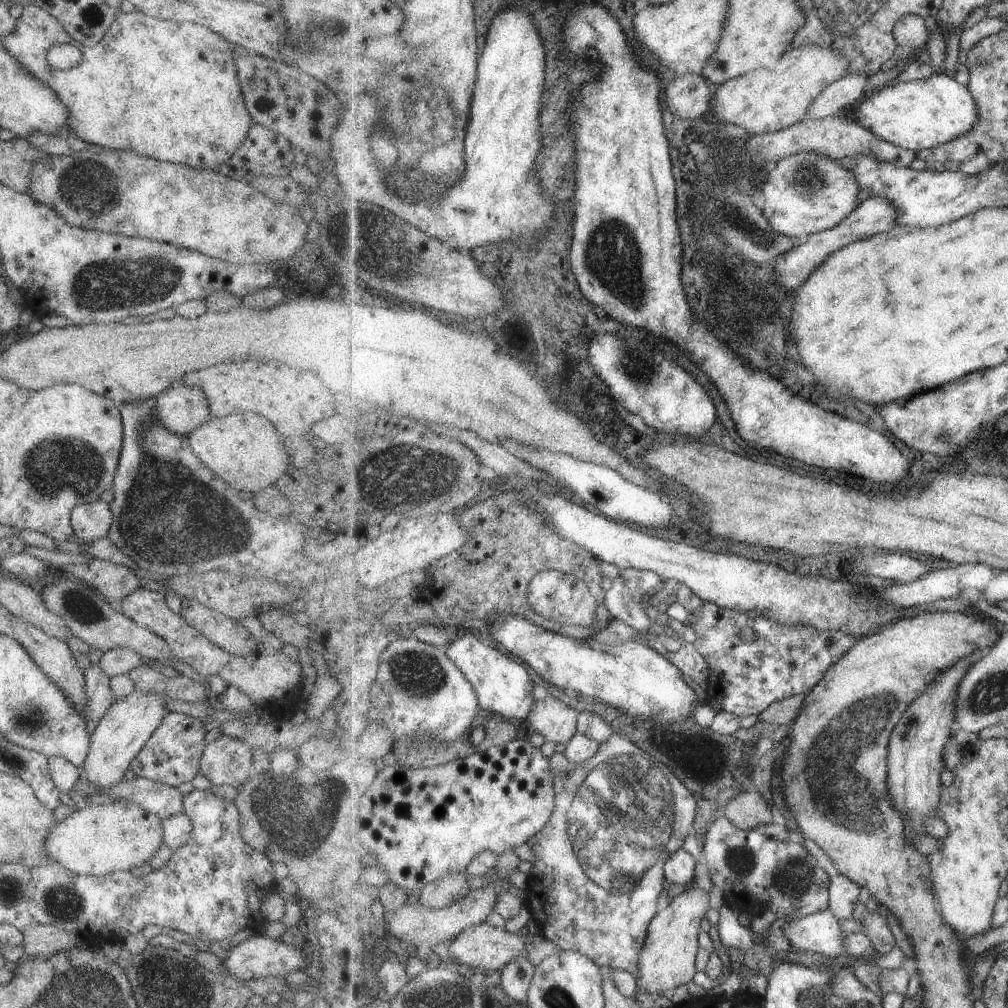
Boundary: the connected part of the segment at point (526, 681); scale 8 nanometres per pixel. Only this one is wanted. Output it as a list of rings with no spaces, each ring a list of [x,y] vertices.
[[[458,630],[453,644],[447,646],[447,656],[451,657],[475,686],[483,712],[496,718],[527,723],[527,716],[533,710],[536,701],[533,696],[535,683],[531,681],[529,668],[525,668],[525,664],[519,664],[517,660],[505,656],[501,651],[501,648],[497,650],[481,642],[477,633],[473,631]]]

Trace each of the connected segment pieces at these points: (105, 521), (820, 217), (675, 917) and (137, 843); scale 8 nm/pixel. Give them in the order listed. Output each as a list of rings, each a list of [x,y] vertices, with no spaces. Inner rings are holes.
[[[100,498],[92,503],[73,506],[70,514],[70,523],[73,539],[83,546],[91,544],[107,536],[113,522],[110,503]]]
[[[799,152],[783,158],[768,174],[763,186],[763,210],[776,232],[804,240],[816,232],[841,224],[849,214],[853,214],[861,204],[857,203],[859,191],[861,188],[853,170],[845,169],[833,158],[817,152]]]
[[[694,885],[689,890],[673,898],[668,907],[659,911],[651,921],[647,940],[639,953],[637,994],[650,994],[653,998],[669,996],[676,988],[693,980],[697,974],[695,958],[701,946],[701,920],[705,918],[709,906],[709,894]]]
[[[115,799],[105,805],[87,806],[71,812],[47,832],[45,854],[50,862],[79,876],[101,876],[131,870],[155,856],[163,843],[161,819],[133,802]]]

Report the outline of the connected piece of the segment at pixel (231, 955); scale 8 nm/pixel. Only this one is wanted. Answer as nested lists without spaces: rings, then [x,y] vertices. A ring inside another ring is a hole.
[[[257,931],[254,936],[251,935],[237,945],[225,949],[227,952],[226,958],[221,960],[221,964],[225,966],[225,970],[229,974],[233,974],[235,978],[241,981],[265,978],[265,976],[281,976],[281,978],[284,978],[287,972],[295,972],[296,970],[314,973],[311,968],[305,970],[305,958],[301,956],[298,948],[283,943],[279,938],[268,937],[262,931]]]

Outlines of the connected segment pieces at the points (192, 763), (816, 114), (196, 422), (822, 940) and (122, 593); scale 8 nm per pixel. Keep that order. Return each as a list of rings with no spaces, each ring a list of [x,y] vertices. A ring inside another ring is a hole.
[[[168,712],[155,728],[155,732],[147,738],[143,748],[137,752],[129,763],[135,777],[152,780],[159,784],[177,787],[179,784],[191,782],[198,773],[199,759],[205,748],[205,733],[210,724],[181,713]]]
[[[859,72],[859,74],[846,75],[837,82],[833,82],[811,104],[807,117],[819,120],[837,116],[849,106],[853,108],[868,94],[864,88],[869,82],[869,77],[871,77],[869,74]]]
[[[177,382],[155,396],[155,418],[171,434],[189,434],[212,417],[203,392]]]
[[[829,907],[807,918],[786,922],[782,933],[795,948],[802,951],[812,950],[814,953],[837,958],[845,954],[843,940],[849,935],[845,930],[841,930],[839,921],[833,909]]]
[[[96,557],[89,560],[87,564],[73,563],[57,566],[56,569],[81,580],[100,592],[105,601],[113,604],[141,587],[137,576],[131,574],[127,567]]]

